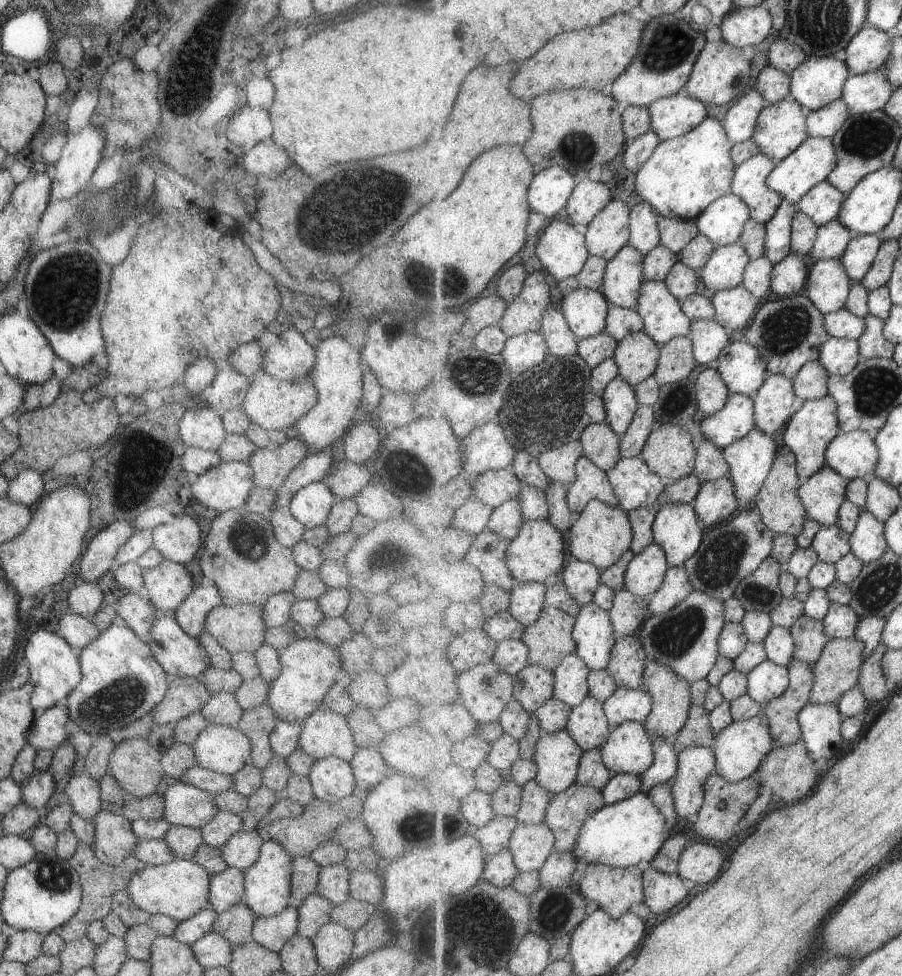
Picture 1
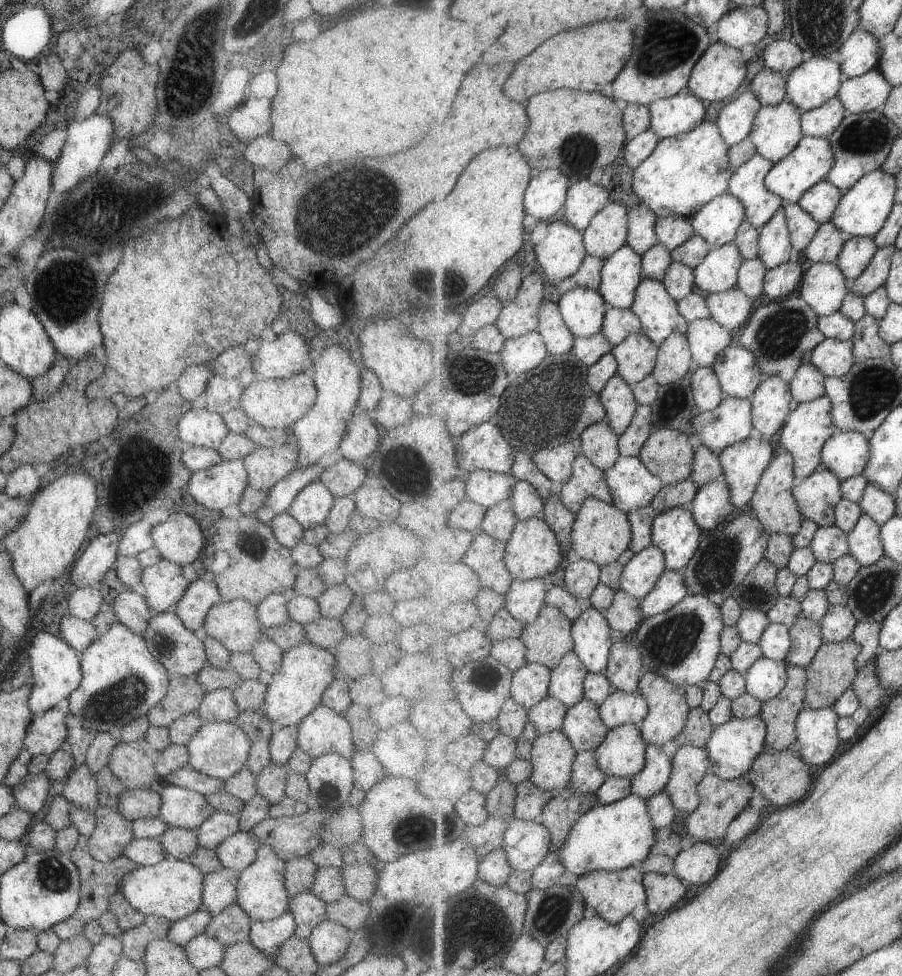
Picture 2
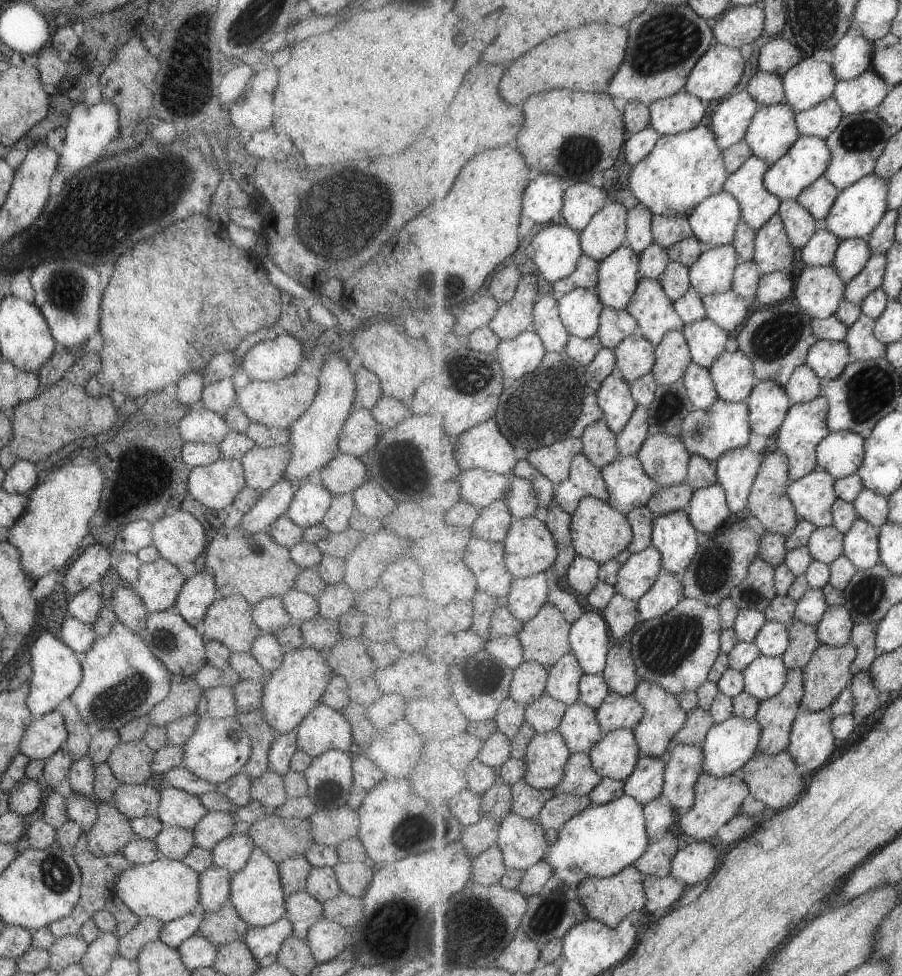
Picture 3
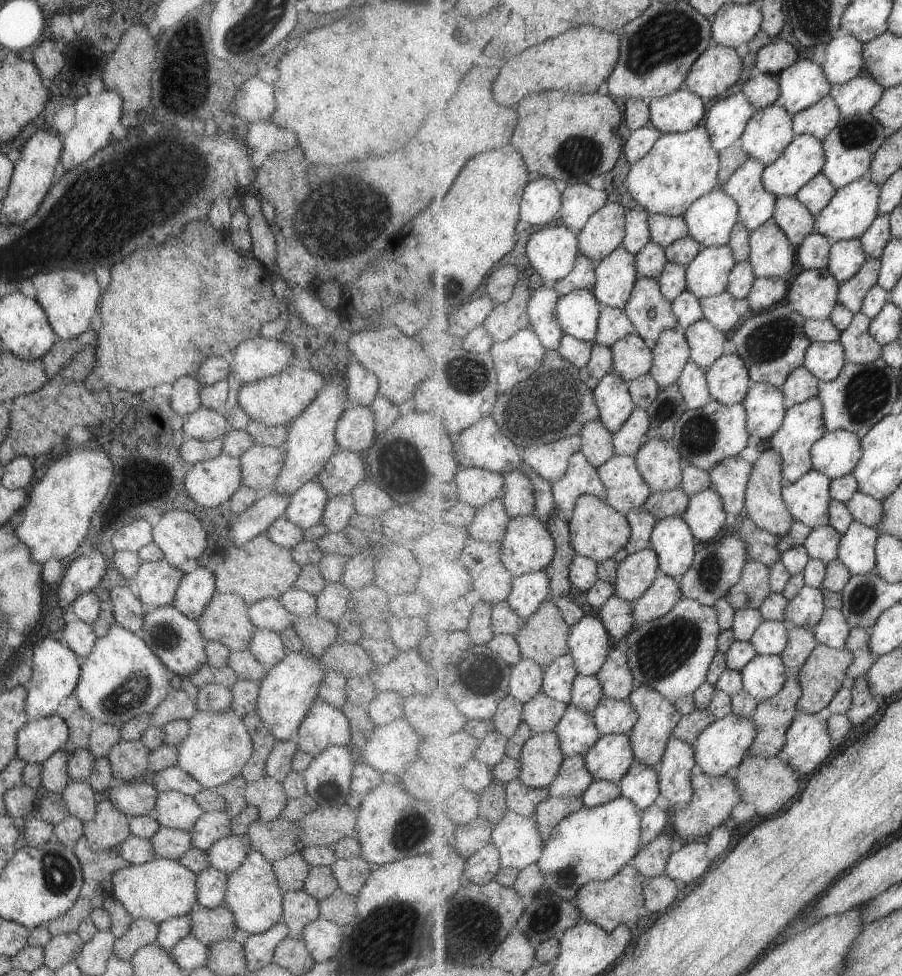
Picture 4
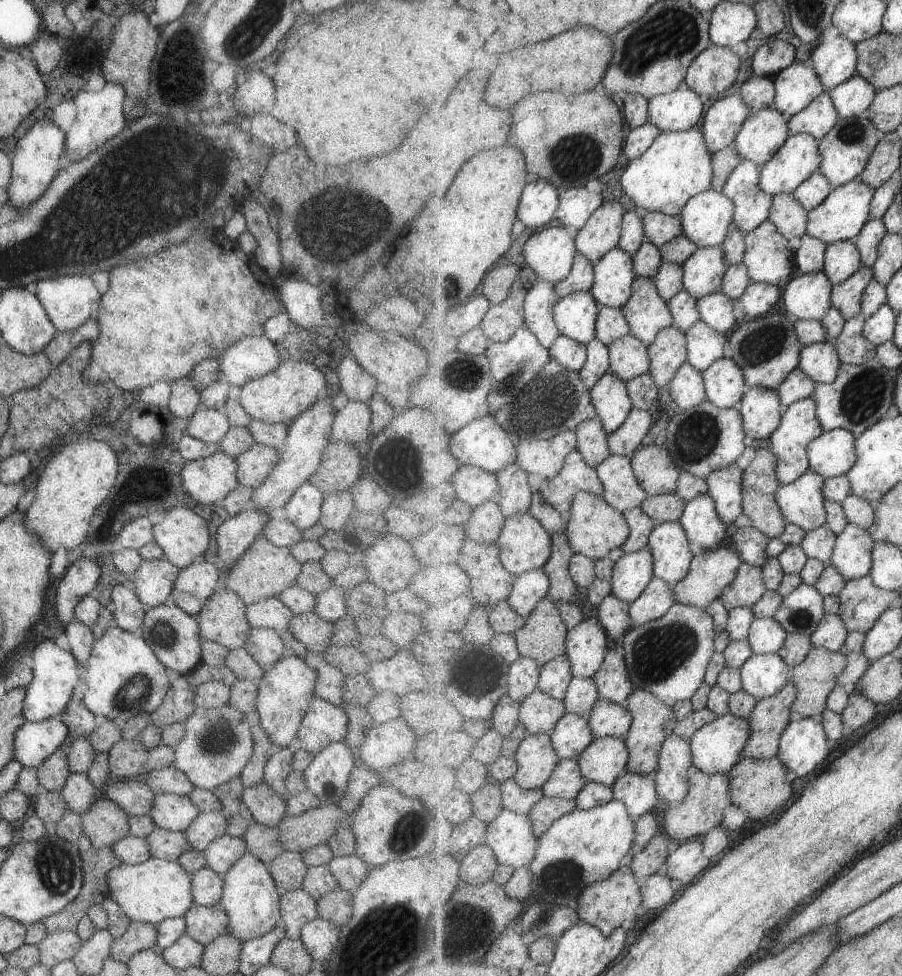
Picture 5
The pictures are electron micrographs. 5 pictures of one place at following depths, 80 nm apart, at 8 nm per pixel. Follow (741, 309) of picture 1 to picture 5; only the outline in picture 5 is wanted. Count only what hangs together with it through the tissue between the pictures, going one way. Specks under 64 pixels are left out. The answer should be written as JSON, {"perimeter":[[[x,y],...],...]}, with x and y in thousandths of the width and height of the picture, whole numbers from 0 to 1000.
{"perimeter":[[[802,299],[774,306],[774,315],[778,328],[798,341],[806,342],[817,334],[813,307]]]}

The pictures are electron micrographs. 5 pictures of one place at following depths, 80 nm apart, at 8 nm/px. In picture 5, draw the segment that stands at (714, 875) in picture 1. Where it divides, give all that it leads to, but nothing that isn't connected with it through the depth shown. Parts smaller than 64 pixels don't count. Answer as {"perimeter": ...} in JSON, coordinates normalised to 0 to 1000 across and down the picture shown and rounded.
{"perimeter":[[[778,860],[762,862],[742,876],[736,894],[757,906],[773,903],[775,895],[786,889],[788,881],[782,877]]]}

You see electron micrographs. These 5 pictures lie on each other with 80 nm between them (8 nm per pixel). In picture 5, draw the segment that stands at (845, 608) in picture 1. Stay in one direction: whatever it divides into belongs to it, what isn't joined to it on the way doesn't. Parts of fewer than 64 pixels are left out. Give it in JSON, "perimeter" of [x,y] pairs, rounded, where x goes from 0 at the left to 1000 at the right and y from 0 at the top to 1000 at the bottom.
{"perimeter":[[[915,628],[910,639],[899,651],[904,663],[912,663],[922,667],[935,667],[942,645],[932,630]]]}

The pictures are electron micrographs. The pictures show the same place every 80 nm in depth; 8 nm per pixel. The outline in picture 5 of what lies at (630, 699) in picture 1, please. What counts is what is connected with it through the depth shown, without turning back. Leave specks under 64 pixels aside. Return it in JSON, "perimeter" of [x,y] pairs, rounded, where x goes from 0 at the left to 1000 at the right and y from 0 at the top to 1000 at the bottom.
{"perimeter":[[[665,714],[653,736],[659,753],[693,756],[703,740],[703,732],[695,723]]]}

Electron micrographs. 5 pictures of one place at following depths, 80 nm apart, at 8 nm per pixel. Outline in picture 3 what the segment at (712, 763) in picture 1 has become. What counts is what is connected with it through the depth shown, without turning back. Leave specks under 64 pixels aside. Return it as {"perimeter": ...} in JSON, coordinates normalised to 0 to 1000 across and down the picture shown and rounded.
{"perimeter":[[[745,759],[734,816],[753,832],[768,829],[774,820],[771,808],[782,791],[780,777],[778,765]]]}

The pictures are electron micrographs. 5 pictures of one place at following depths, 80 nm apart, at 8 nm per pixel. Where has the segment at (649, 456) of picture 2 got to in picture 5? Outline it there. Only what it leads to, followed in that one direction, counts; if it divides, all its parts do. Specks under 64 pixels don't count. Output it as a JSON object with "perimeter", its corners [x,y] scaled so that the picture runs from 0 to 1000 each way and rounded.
{"perimeter":[[[735,455],[716,456],[701,468],[702,482],[720,508],[747,505],[755,489],[754,477]]]}

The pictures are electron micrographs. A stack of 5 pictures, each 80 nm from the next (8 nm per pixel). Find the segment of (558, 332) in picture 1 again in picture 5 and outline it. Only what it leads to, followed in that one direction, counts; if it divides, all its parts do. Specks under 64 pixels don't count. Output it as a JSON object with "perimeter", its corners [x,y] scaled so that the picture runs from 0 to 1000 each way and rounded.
{"perimeter":[[[595,286],[583,303],[583,336],[592,339],[601,353],[608,358],[623,343],[614,325],[614,314],[622,306],[615,297],[615,291],[602,286]]]}

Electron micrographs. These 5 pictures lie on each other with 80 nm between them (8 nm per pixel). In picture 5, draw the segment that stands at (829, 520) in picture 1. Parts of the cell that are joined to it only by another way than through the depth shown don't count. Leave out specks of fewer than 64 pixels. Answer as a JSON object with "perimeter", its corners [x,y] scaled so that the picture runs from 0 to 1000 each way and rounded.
{"perimeter":[[[899,482],[884,493],[868,496],[860,509],[871,534],[889,539],[895,545],[915,539],[918,534],[915,496],[916,490]]]}

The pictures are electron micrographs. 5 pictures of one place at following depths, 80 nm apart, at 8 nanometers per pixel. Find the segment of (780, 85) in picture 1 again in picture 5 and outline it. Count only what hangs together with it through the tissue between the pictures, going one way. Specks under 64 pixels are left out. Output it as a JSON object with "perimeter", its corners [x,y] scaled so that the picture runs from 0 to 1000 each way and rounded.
{"perimeter":[[[835,76],[822,87],[819,94],[835,115],[849,112],[860,103],[859,80]]]}

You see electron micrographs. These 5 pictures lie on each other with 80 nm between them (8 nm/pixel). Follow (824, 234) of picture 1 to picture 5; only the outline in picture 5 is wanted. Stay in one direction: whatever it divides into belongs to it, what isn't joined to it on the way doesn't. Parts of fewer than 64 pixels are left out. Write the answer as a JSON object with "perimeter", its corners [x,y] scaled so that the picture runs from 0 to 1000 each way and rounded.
{"perimeter":[[[895,240],[888,244],[888,252],[880,260],[880,268],[888,281],[907,280],[914,277],[918,250]]]}

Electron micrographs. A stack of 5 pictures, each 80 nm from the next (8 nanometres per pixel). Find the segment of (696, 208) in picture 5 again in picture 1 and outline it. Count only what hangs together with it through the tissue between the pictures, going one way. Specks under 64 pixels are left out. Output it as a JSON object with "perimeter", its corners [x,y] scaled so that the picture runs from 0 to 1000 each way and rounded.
{"perimeter":[[[810,198],[789,207],[772,224],[776,240],[797,254],[819,248],[833,223],[831,211]]]}

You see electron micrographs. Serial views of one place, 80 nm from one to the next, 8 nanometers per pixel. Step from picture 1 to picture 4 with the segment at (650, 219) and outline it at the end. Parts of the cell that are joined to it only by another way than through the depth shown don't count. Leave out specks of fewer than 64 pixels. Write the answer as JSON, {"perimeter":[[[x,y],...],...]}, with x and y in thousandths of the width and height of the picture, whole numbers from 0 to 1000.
{"perimeter":[[[706,212],[694,219],[694,246],[690,250],[700,260],[711,258],[723,247],[721,235],[721,217]]]}

